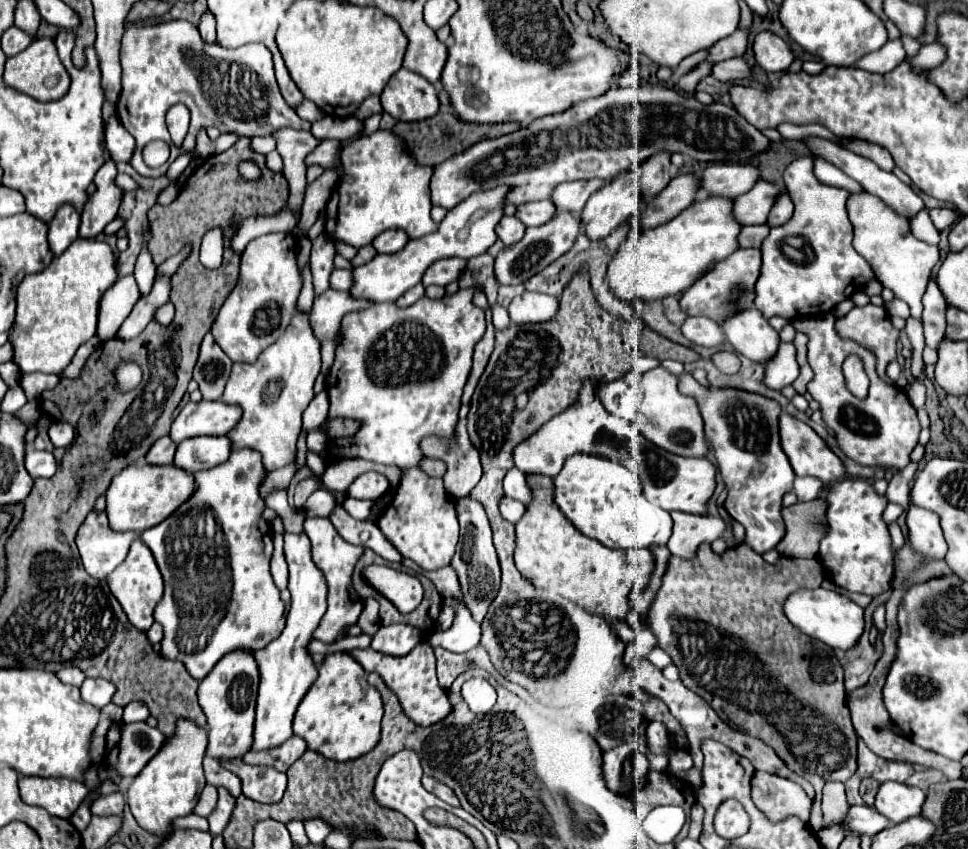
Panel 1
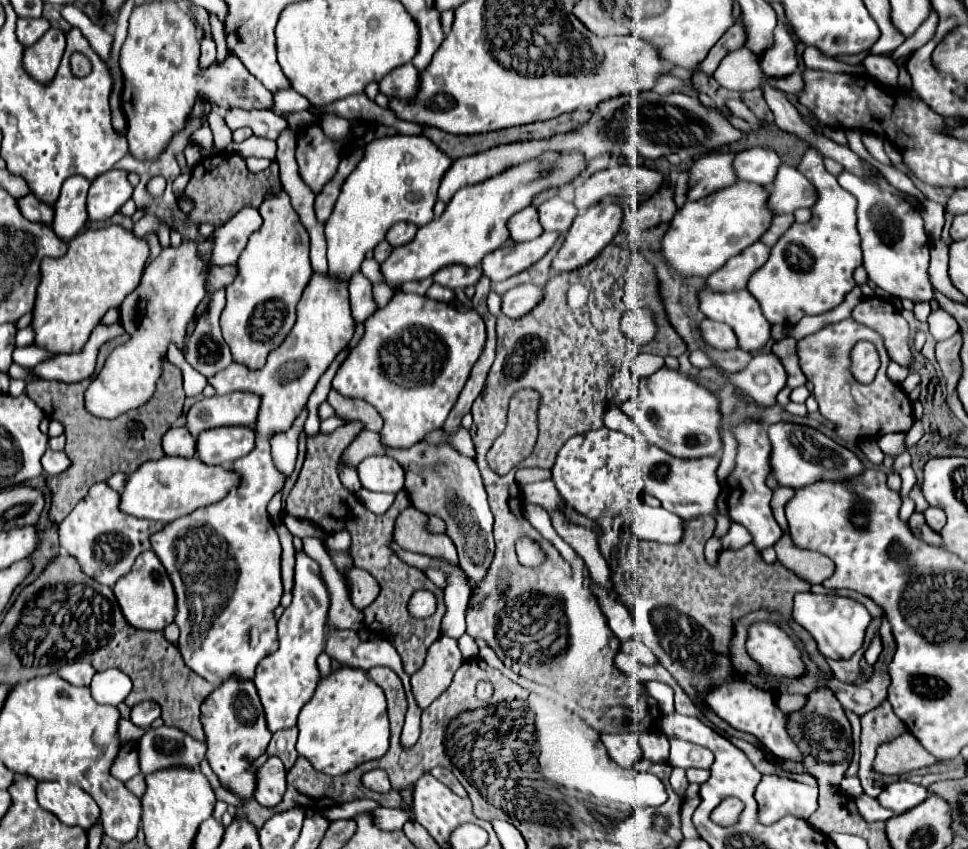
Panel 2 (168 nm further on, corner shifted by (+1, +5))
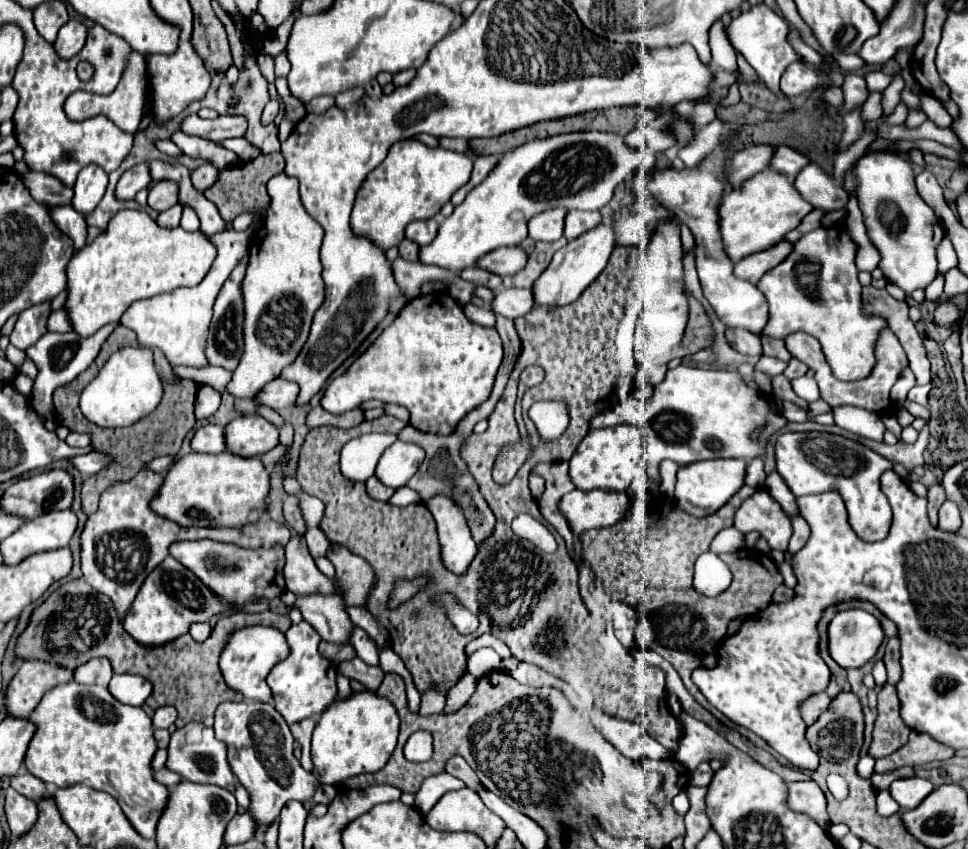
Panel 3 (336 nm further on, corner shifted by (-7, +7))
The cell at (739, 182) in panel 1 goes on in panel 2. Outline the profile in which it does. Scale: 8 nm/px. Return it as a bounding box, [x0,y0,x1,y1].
[734,146,782,190]

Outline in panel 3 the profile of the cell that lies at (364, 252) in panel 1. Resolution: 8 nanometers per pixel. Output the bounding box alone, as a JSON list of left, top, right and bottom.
[398,240,416,260]

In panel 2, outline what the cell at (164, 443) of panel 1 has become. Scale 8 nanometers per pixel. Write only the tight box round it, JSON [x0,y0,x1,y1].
[162,428,196,456]

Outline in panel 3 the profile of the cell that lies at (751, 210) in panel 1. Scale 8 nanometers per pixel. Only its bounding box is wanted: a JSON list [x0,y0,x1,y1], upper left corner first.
[794,164,848,212]

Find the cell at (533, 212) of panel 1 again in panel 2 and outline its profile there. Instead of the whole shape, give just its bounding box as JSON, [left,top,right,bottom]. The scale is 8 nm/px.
[538,196,578,234]

